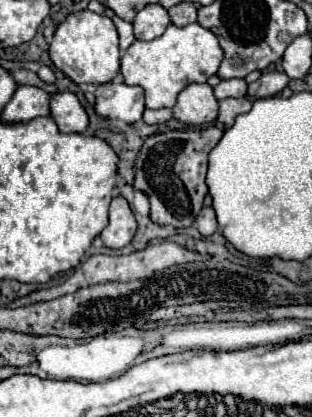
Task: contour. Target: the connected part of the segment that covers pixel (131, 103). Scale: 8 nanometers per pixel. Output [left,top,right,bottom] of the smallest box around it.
[95,83,145,123]

